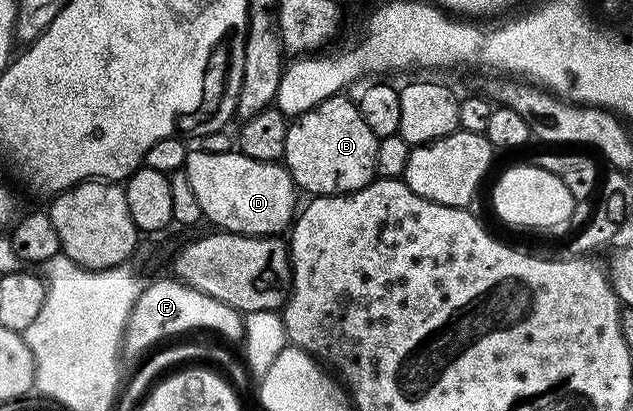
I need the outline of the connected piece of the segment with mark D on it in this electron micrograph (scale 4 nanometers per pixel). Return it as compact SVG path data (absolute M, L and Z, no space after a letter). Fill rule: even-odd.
M190 150L186 154L184 171L188 178L188 186L192 186L192 194L196 194L196 202L200 202L203 217L207 221L210 219L215 229L235 232L241 236L278 236L285 233L294 223L296 215L294 203L297 202L299 193L285 163L260 162L256 158L248 158L237 150L220 154Z

